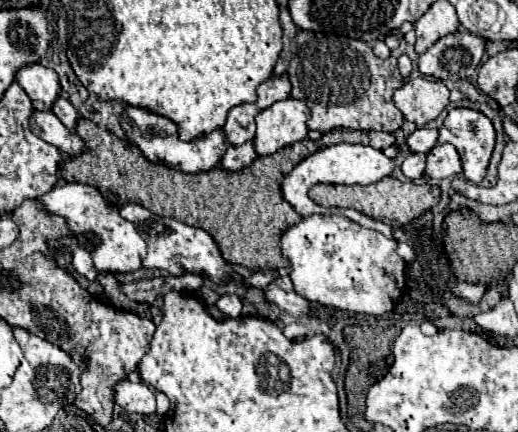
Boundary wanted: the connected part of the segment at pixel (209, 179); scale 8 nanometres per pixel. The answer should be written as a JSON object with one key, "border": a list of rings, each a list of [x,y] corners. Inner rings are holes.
{"border":[[[79,117],[75,131],[85,141],[85,149],[83,149],[81,155],[72,157],[71,161],[67,161],[63,165],[61,175],[63,175],[65,181],[68,183],[85,183],[85,185],[99,189],[101,193],[109,191],[121,203],[129,201],[129,203],[143,205],[145,209],[153,211],[159,217],[173,217],[173,219],[183,221],[187,225],[197,225],[199,229],[205,229],[217,241],[217,247],[221,249],[221,255],[225,257],[225,261],[229,261],[229,265],[241,265],[241,267],[247,267],[249,271],[271,271],[271,269],[287,267],[287,259],[281,255],[279,237],[281,237],[283,229],[287,229],[289,225],[295,225],[301,219],[301,215],[281,197],[281,191],[279,191],[281,179],[299,163],[299,159],[307,157],[311,151],[339,143],[341,139],[347,141],[347,133],[333,131],[329,135],[323,135],[319,141],[305,139],[301,143],[295,143],[293,147],[285,147],[285,149],[277,151],[275,155],[257,157],[249,167],[245,167],[241,171],[225,171],[225,169],[217,167],[217,169],[211,169],[211,171],[205,171],[205,173],[189,175],[189,173],[177,171],[177,169],[161,165],[161,163],[151,163],[141,153],[141,149],[137,149],[137,145],[131,145],[129,141],[115,137],[111,131],[97,127],[89,119]]]}

